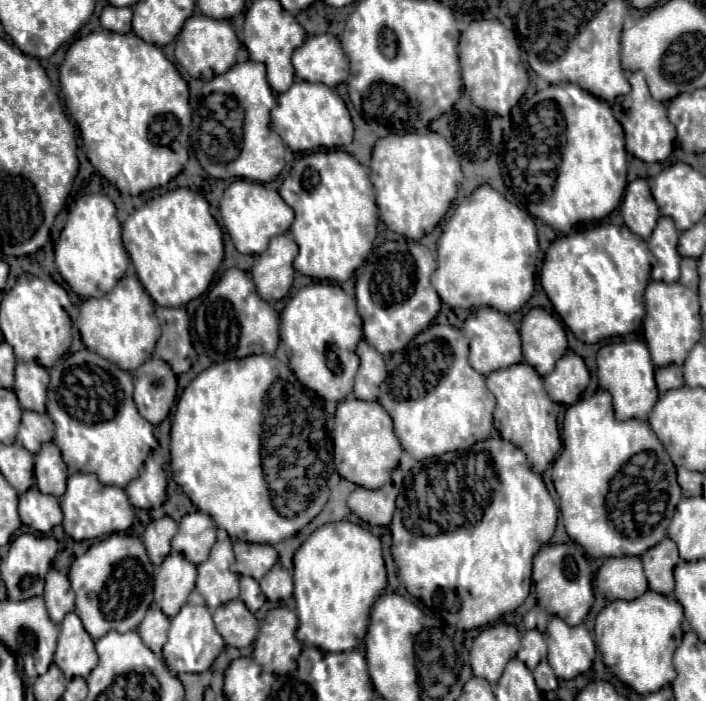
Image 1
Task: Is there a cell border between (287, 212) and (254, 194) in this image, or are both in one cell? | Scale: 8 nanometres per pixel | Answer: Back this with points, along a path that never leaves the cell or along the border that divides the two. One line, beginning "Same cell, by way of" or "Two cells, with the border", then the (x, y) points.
Same cell, by way of (270, 207)

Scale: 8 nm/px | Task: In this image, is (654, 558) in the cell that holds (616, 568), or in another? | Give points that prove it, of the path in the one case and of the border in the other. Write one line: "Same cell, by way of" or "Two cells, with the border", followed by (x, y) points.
Two cells, with the border (640, 556), (644, 567), (645, 577), (648, 581), (648, 590)

